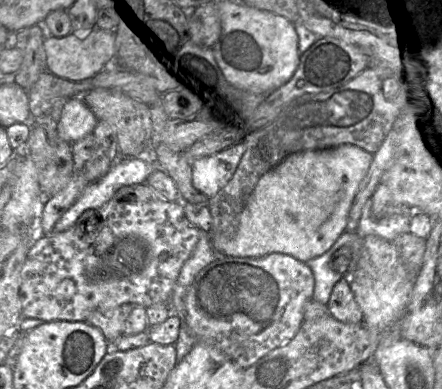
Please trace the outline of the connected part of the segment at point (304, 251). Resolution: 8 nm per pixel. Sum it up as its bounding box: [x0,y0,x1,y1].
[221,145,372,263]

